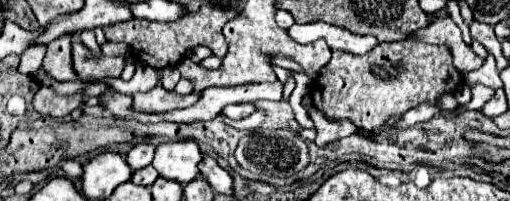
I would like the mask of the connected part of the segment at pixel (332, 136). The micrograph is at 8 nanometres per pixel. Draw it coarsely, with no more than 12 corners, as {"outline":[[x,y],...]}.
{"outline":[[310,95],[302,103],[316,128],[314,142],[328,142],[350,136],[358,130],[349,120],[328,120],[312,105]]}

